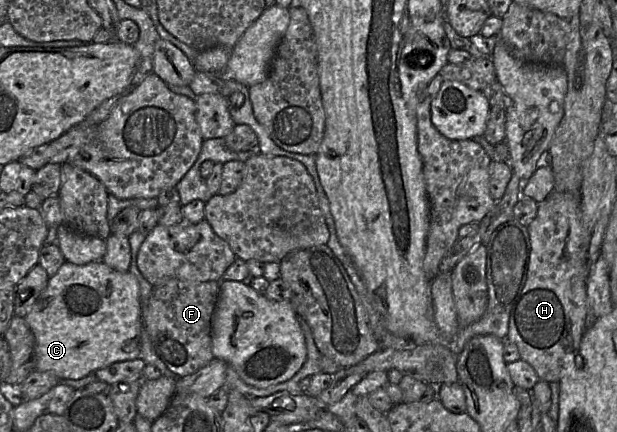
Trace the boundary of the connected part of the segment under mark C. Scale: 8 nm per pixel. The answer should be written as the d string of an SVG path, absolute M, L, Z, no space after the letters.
M65 261L58 272L50 277L46 289L33 305L31 311L24 318L35 337L35 370L51 373L60 380L78 380L91 373L106 368L116 362L124 362L139 358L141 352L141 334L143 328L142 308L140 304L140 286L137 278L130 271L119 272L112 269L103 261L95 261L86 265L75 265Z

